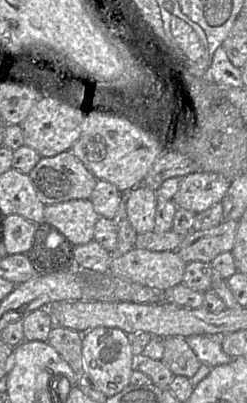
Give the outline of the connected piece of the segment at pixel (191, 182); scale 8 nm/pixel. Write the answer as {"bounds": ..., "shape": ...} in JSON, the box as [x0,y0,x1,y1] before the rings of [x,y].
{"bounds":[173,171,231,214],"shape":[[[197,171],[188,174],[181,178],[173,201],[177,207],[198,214],[221,203],[231,181],[212,172]]]}

